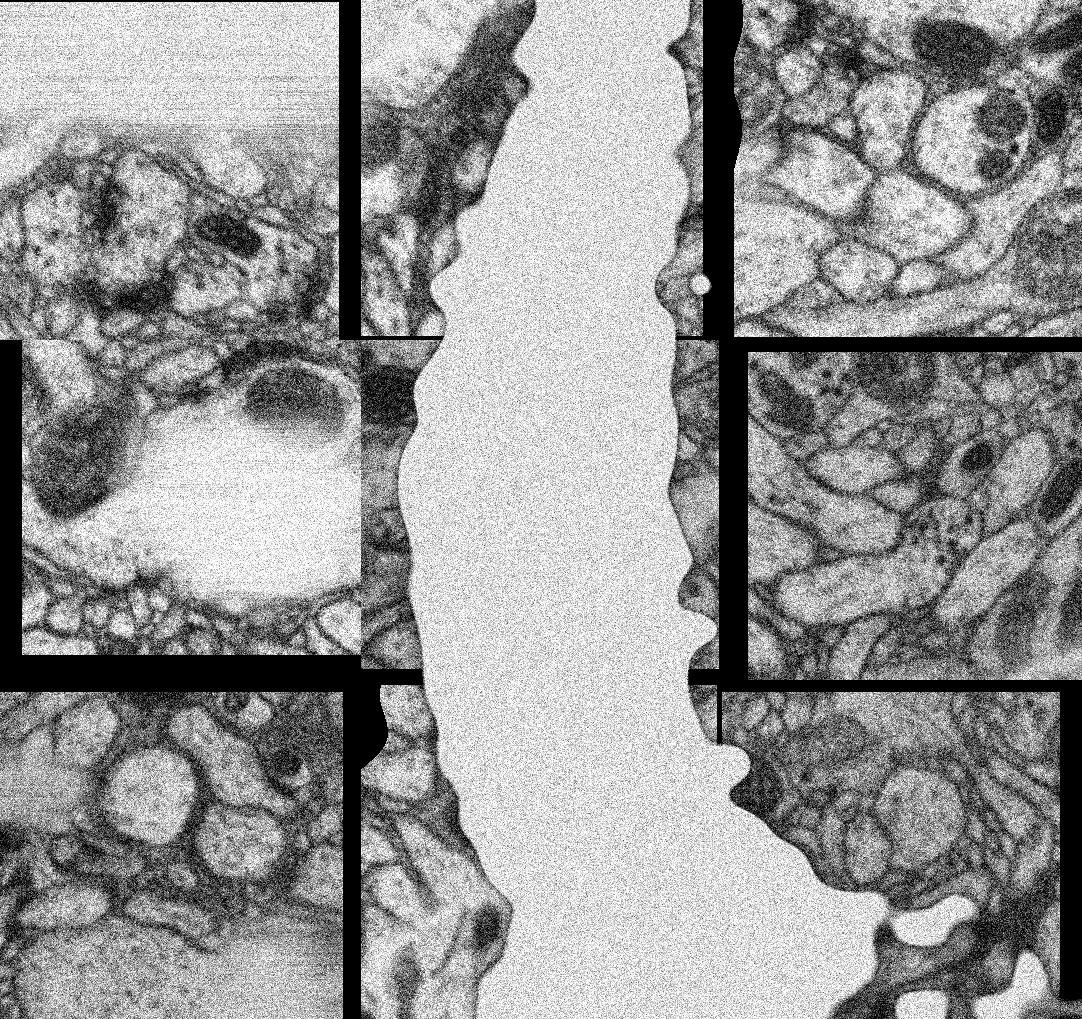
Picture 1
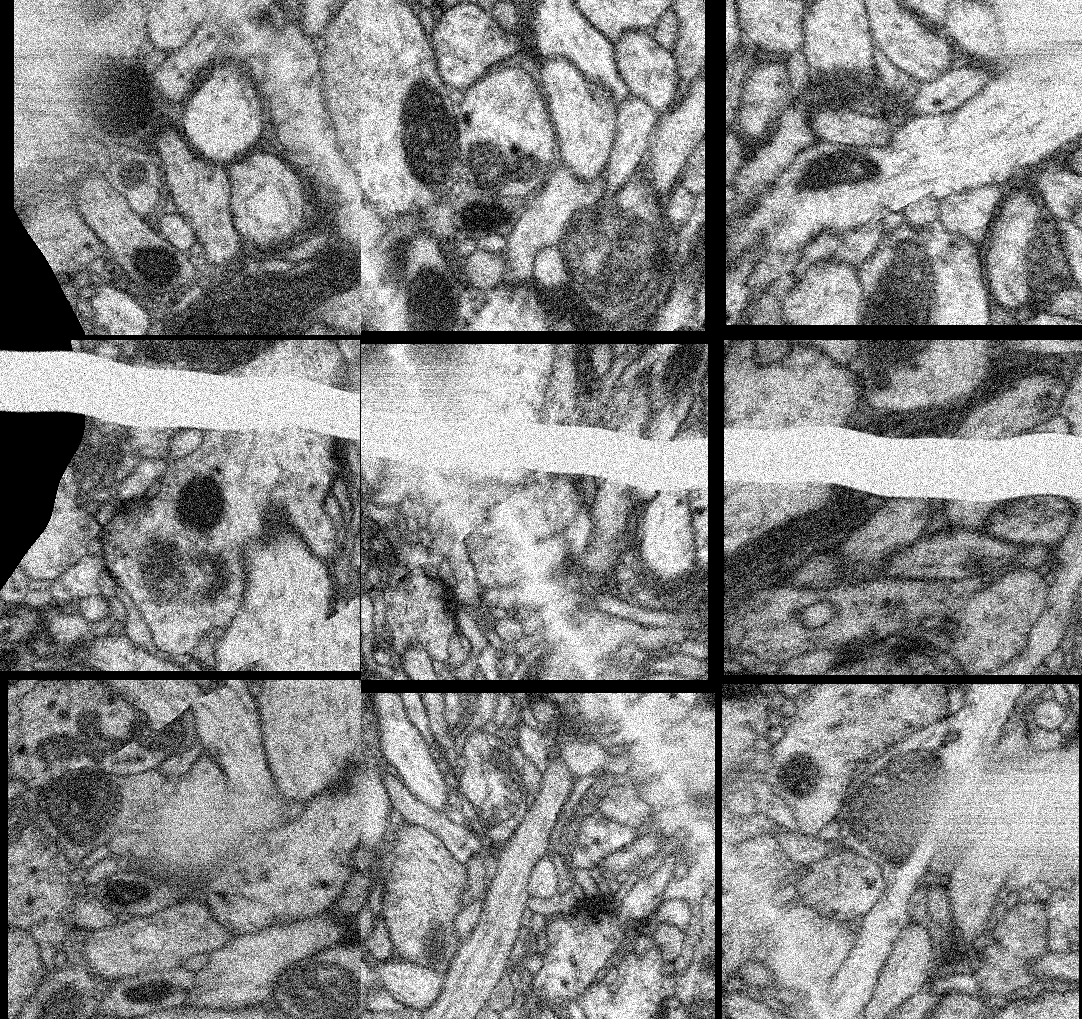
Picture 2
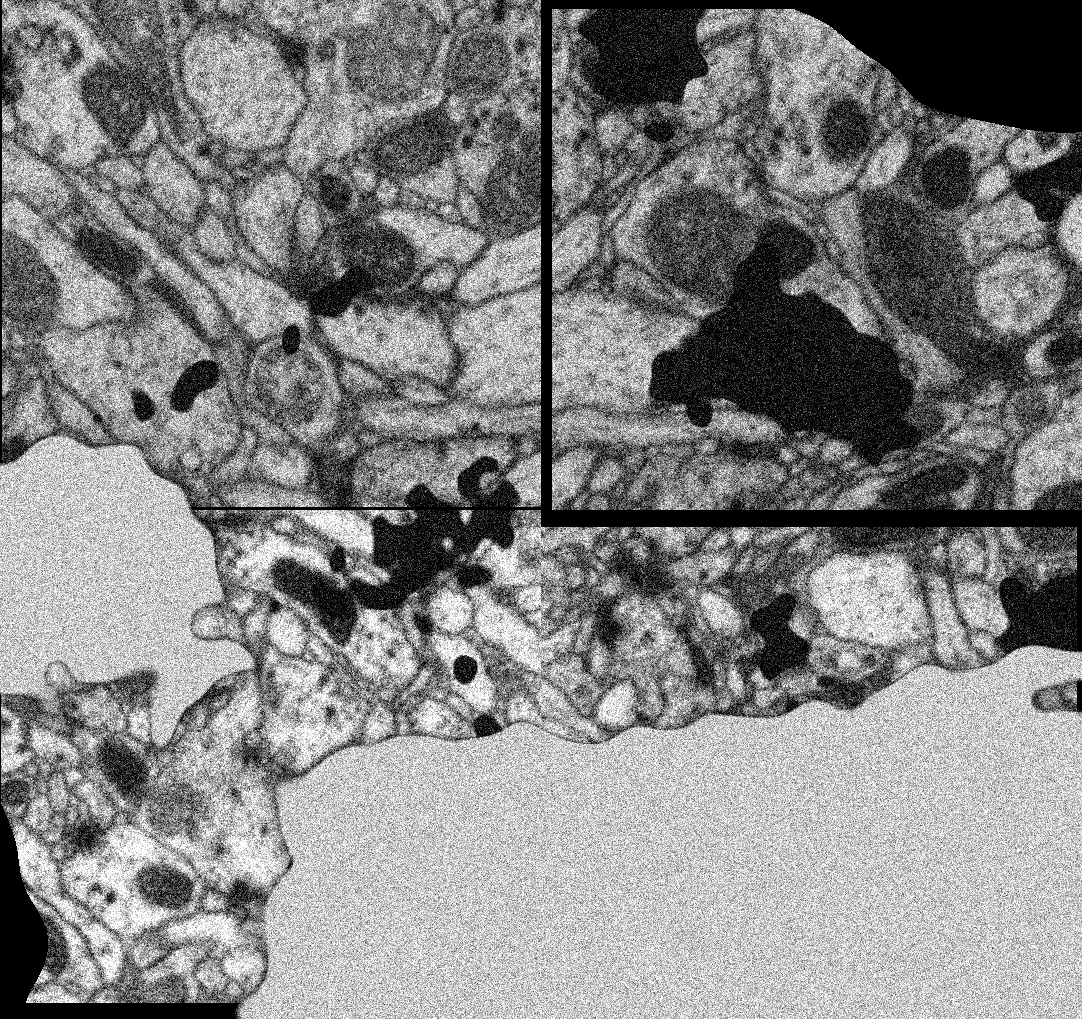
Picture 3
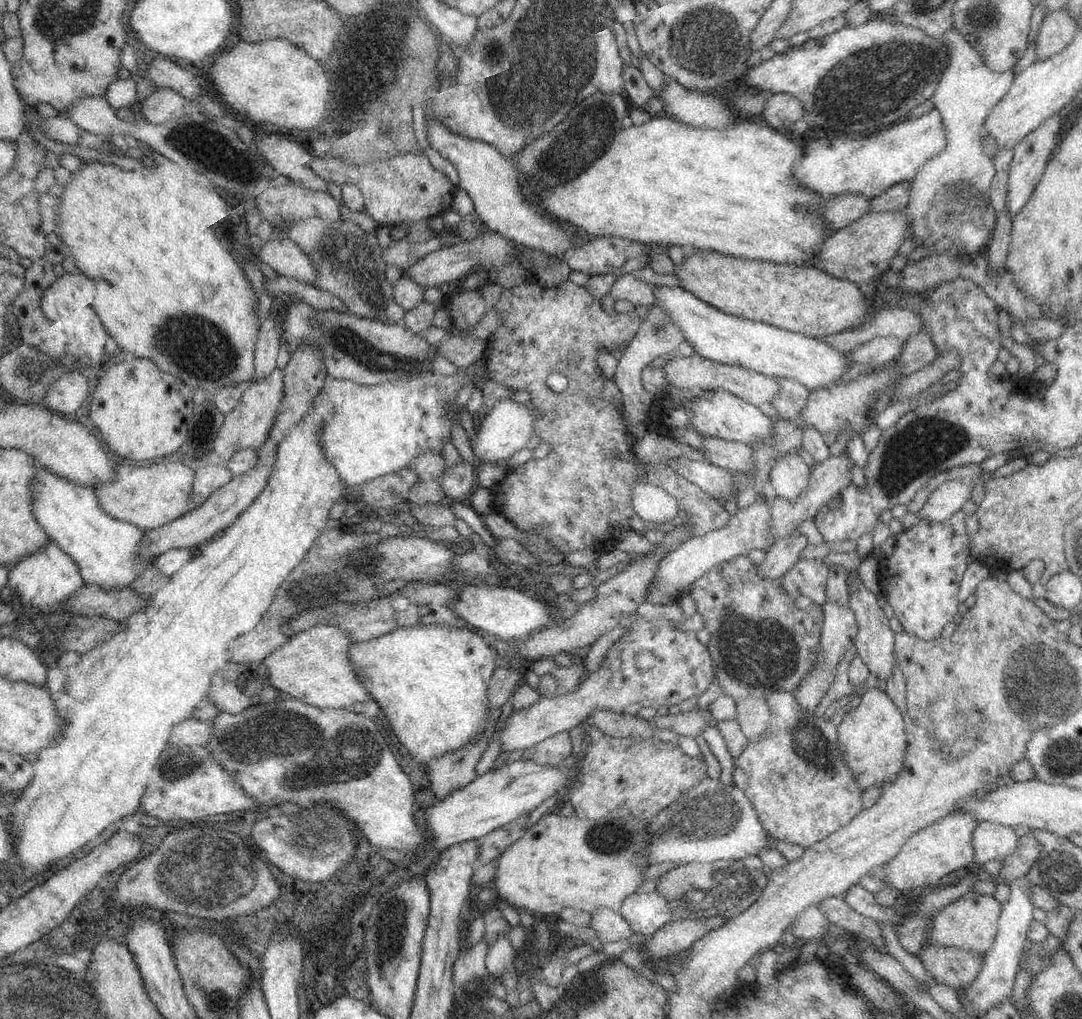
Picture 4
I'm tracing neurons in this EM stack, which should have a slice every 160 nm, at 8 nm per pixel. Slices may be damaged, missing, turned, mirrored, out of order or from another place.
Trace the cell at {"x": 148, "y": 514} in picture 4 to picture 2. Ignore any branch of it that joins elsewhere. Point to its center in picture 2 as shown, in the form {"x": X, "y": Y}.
{"x": 585, "y": 116}

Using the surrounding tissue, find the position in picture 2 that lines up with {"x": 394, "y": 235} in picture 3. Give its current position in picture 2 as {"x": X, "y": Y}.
{"x": 161, "y": 852}

